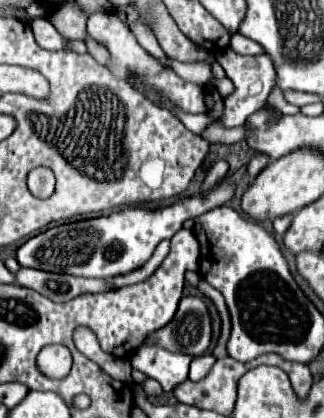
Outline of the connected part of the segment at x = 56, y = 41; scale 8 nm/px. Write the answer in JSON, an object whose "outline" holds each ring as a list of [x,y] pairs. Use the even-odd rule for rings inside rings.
{"outline":[[[46,18],[32,20],[30,28],[32,28],[36,44],[40,48],[46,48],[46,50],[64,50],[66,48],[66,38],[62,38]]]}

